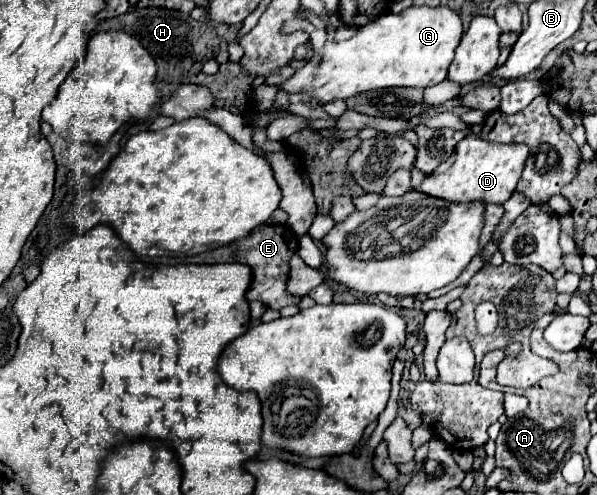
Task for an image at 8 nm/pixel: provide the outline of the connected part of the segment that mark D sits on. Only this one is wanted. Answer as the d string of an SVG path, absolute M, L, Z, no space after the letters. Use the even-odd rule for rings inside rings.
M468 134L456 148L456 162L444 174L430 174L416 186L418 192L436 196L448 202L482 202L504 204L516 190L516 182L524 170L528 148L526 144L490 144Z

